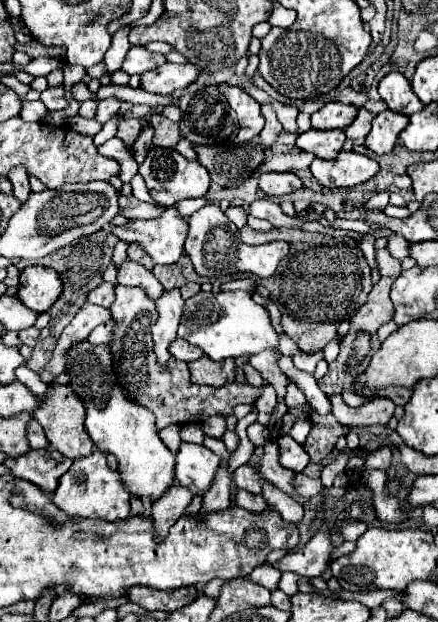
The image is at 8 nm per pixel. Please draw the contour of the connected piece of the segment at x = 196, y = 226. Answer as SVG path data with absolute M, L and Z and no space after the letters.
M205 205L189 217L189 235L185 239L185 253L191 259L197 275L209 279L229 279L239 273L253 273L259 279L267 279L275 273L279 261L289 253L285 241L251 246L241 243L237 227L227 219L219 205Z

